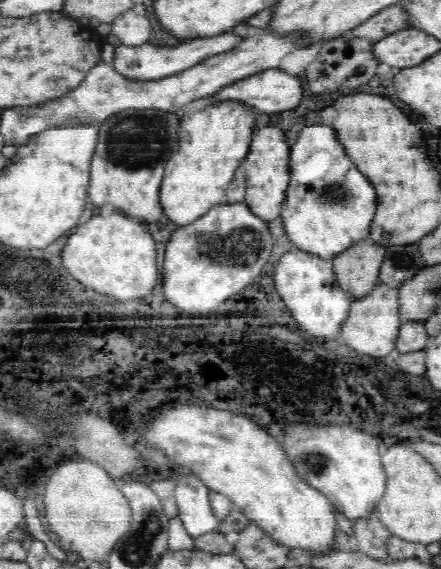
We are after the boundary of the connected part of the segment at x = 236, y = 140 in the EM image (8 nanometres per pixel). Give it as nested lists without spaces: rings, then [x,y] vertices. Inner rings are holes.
[[[241,100],[218,101],[180,122],[178,147],[167,159],[159,193],[162,209],[172,223],[190,225],[211,207],[224,203],[226,187],[249,153],[254,125],[254,111]]]

